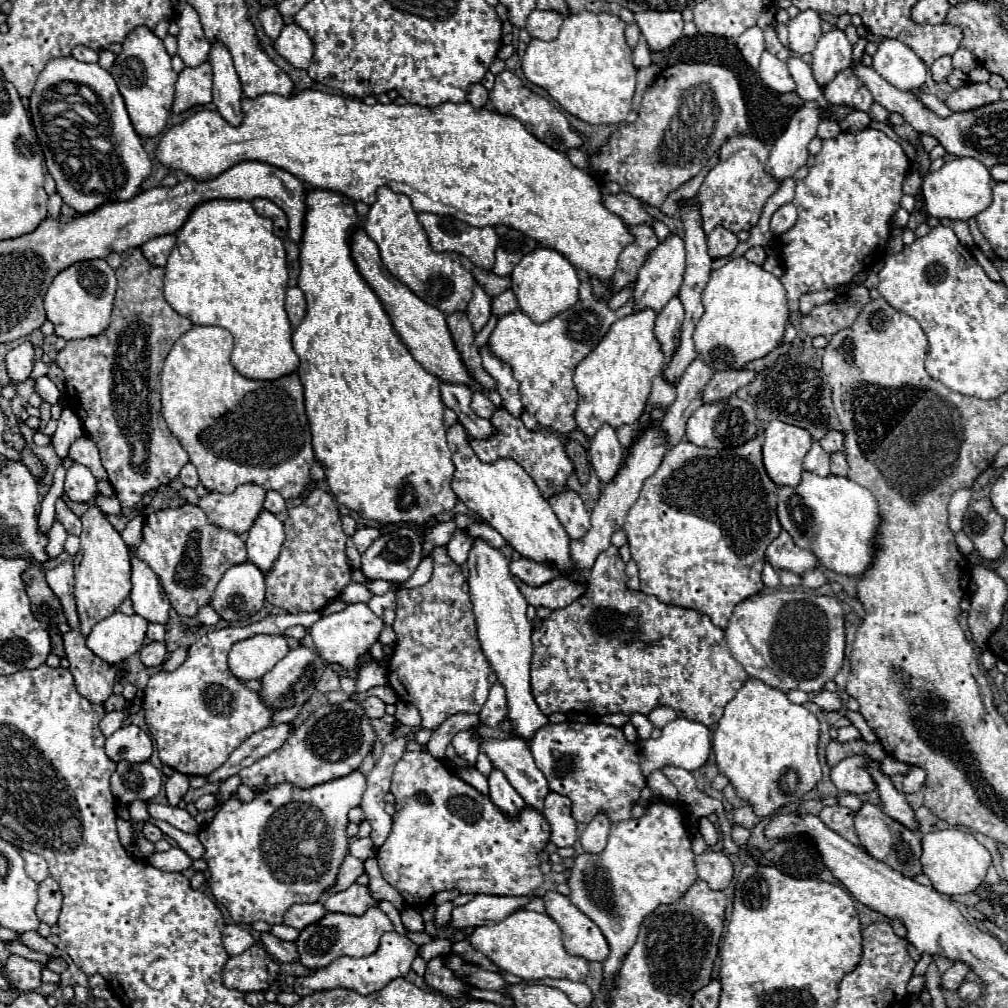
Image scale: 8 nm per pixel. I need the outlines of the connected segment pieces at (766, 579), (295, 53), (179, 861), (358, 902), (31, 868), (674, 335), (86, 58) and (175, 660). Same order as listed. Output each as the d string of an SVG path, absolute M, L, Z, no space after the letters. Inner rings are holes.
M765 562L765 568L763 568L763 584L767 588L777 588L779 586L779 576L769 562Z
M295 22L283 26L281 36L273 42L273 46L295 68L307 70L313 60L313 42L307 32Z
M171 848L169 852L155 852L149 856L149 864L163 872L183 872L191 866L191 858L181 848Z
M351 884L347 890L343 892L331 892L323 906L327 912L341 912L341 914L353 914L353 916L361 916L371 904L377 904L367 886L361 884Z
M23 850L21 852L23 860L25 860L25 870L27 874L35 880L35 882L43 882L47 876L49 876L49 870L47 870L47 862L43 856L35 854L35 852L27 852Z
M673 298L657 314L657 322L655 322L655 338L661 344L661 352L665 356L671 356L675 352L675 348L677 348L675 340L679 340L681 324L683 324L683 306L681 306L679 298Z
M77 46L77 48L73 48L71 56L73 56L75 60L79 60L79 62L97 62L97 58L99 58L97 52L91 50L91 48L87 48L87 46Z
M177 648L177 650L171 654L171 658L163 664L163 672L173 672L173 670L177 670L177 668L183 664L185 656L187 656L187 650L185 650L185 648Z

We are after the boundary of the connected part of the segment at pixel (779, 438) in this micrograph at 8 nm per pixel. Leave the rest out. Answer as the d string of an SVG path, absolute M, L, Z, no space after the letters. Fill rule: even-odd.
M773 420L765 428L763 464L777 486L797 486L803 474L803 458L811 448L811 436L803 428Z

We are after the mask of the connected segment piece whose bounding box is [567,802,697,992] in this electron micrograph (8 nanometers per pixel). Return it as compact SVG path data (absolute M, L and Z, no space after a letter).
M653 802L647 810L645 816L635 820L631 818L629 822L619 822L611 826L611 834L607 840L607 846L601 854L579 854L575 858L575 864L571 868L571 876L567 880L571 894L569 900L583 912L587 914L603 932L605 940L609 942L609 958L603 962L603 988L609 992L613 990L613 982L619 974L619 968L623 964L623 958L631 950L637 938L639 924L647 914L651 914L657 906L661 904L673 904L677 902L687 888L697 880L695 864L693 864L693 850L689 842L689 834L685 830L685 812L681 806L671 806L665 802Z

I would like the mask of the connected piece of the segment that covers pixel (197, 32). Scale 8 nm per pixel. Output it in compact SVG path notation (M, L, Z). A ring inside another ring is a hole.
M177 4L175 6L175 22L181 28L181 32L177 36L177 42L179 42L177 54L181 56L185 66L195 68L203 62L207 62L211 44L207 42L207 38L203 34L199 14L187 4Z

